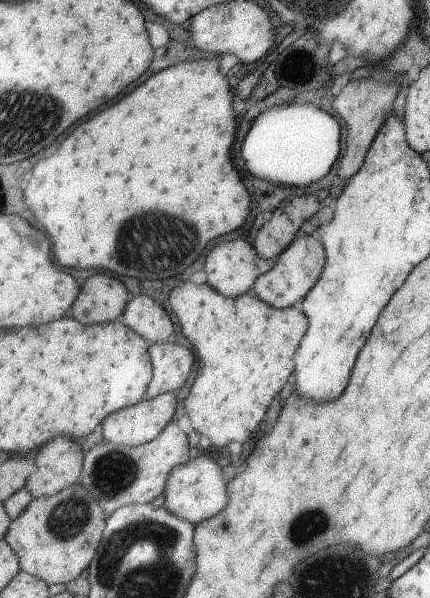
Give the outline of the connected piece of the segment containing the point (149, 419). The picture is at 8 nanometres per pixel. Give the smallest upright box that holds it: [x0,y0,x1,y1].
[101,391,176,447]

